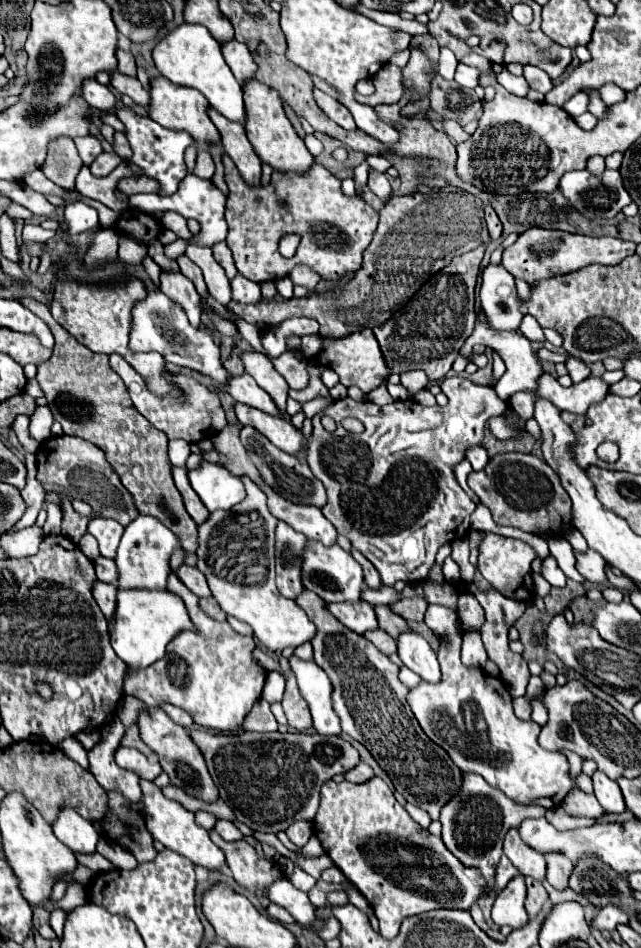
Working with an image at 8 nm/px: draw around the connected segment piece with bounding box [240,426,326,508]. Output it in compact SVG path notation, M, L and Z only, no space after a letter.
M244 426L242 432L240 432L240 440L248 452L248 456L252 458L252 462L258 466L264 482L276 490L282 498L290 500L290 502L296 502L296 504L312 504L312 506L318 506L322 508L326 504L326 490L322 486L322 482L318 482L314 478L314 474L310 472L308 464L302 464L296 456L290 456L282 450L278 450L268 438L264 438L256 428L252 426Z

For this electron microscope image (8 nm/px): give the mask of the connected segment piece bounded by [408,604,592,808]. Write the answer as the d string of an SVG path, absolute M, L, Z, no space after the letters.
M428 606L424 622L428 624L428 628L436 634L440 648L438 648L438 662L440 662L440 670L442 670L442 678L436 684L430 682L420 682L416 688L412 688L408 692L408 702L410 708L416 716L416 720L420 722L422 730L426 732L428 738L434 740L434 744L442 746L448 756L454 760L454 764L462 770L462 772L476 772L480 774L490 786L500 788L508 798L512 798L514 802L520 804L548 804L548 808L560 806L564 796L574 788L574 784L590 794L590 778L570 778L570 764L566 760L566 756L562 756L560 752L548 752L538 744L538 734L540 734L540 726L532 720L524 722L518 720L514 716L512 710L512 698L504 686L504 682L500 678L492 678L488 676L484 670L470 670L468 666L464 666L460 662L460 646L462 646L462 628L458 622L458 616L454 610L444 608L444 606Z

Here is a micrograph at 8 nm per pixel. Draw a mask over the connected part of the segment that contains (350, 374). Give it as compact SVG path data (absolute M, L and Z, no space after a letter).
M362 328L354 334L348 334L342 340L332 340L332 338L322 338L322 348L320 352L314 356L314 362L318 366L326 366L332 368L338 376L340 376L340 384L344 386L358 386L364 394L372 392L374 388L378 388L382 384L382 378L388 374L388 368L384 364L384 358L380 354L380 346L372 334L370 328Z

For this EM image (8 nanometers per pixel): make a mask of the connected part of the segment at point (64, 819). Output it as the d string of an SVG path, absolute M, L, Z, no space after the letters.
M64 806L60 808L56 820L52 822L54 836L64 842L70 850L92 854L96 852L96 844L100 840L100 832L94 828L94 824L86 818L82 818L76 810Z

